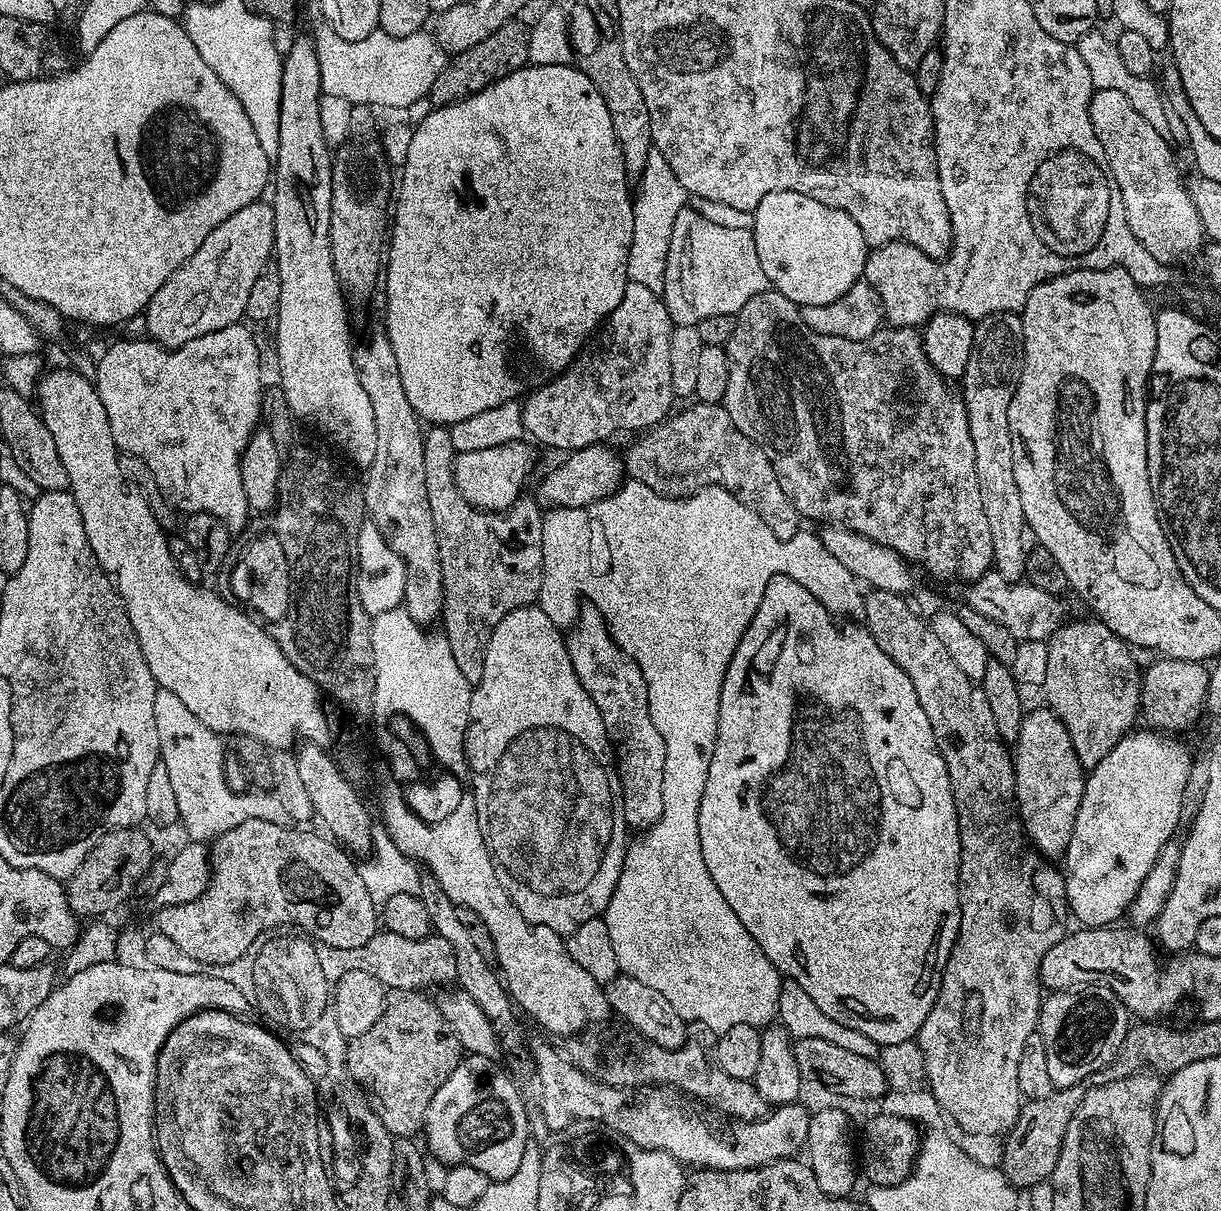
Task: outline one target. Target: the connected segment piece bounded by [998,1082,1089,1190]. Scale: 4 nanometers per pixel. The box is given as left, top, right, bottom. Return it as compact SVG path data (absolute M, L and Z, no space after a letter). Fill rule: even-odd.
M1084 1082L1072 1084L1069 1088L1057 1088L1046 1094L1046 1098L1027 1101L1021 1107L1014 1126L1003 1137L1004 1157L998 1161L1000 1171L1017 1189L1027 1190L1051 1181L1066 1138L1066 1126L1070 1126L1070 1118L1074 1118L1078 1106L1082 1106L1082 1098L1086 1098L1088 1089L1089 1085Z

